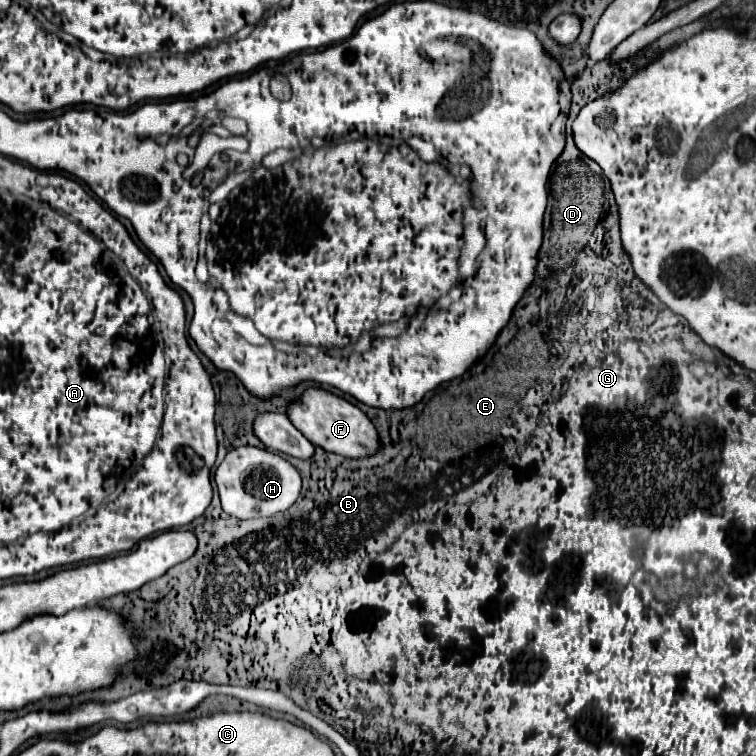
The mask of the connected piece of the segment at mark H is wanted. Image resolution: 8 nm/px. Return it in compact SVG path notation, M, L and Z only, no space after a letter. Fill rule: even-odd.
M240 446L226 454L216 470L216 486L222 500L222 510L234 518L266 518L288 510L300 496L302 478L298 470L280 454L272 454L254 446Z

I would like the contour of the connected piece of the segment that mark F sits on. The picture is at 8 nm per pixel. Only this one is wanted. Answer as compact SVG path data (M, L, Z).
M308 388L302 394L302 400L290 406L288 418L312 444L324 448L326 452L334 452L346 458L366 458L380 452L380 436L368 416L360 408L332 392Z

